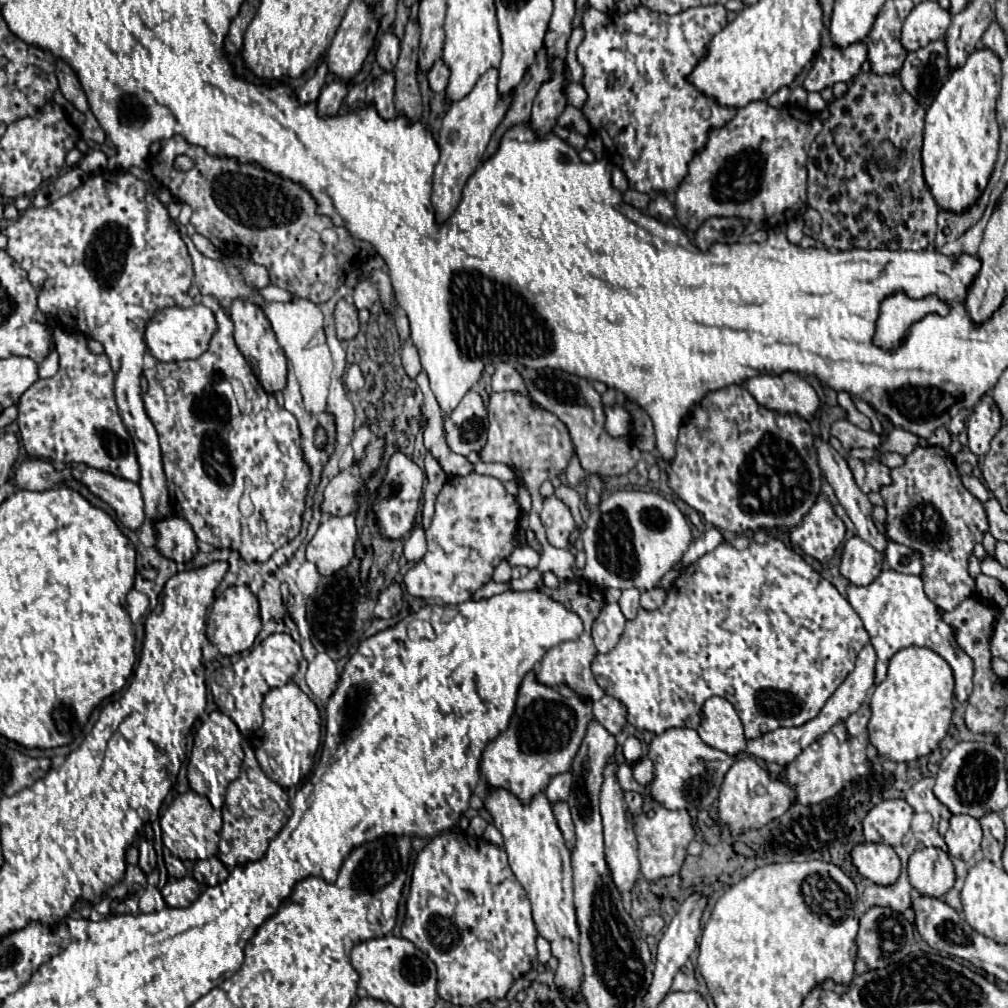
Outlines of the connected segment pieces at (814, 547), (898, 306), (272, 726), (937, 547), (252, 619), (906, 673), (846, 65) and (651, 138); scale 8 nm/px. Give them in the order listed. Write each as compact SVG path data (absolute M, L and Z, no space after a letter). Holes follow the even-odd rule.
M823 494L817 498L811 512L803 518L801 526L791 528L791 542L801 546L805 554L817 558L819 562L831 560L843 538L845 526Z
M905 294L889 296L881 304L881 316L877 320L877 332L875 332L877 346L887 350L897 348L901 340L907 336L909 326L921 320L929 312L947 314L949 308L935 296L927 296L923 300L911 300Z
M287 682L281 688L271 688L263 700L263 726L259 728L261 746L255 746L255 756L263 772L283 788L295 786L312 772L315 754L321 742L321 718L317 706L295 684Z
M917 446L897 468L889 468L891 484L881 486L879 494L887 510L887 538L919 552L923 562L921 580L927 598L943 610L953 610L975 592L967 572L967 558L973 544L989 528L981 502L961 484L961 476L947 450L939 446Z
M245 584L229 586L215 598L209 620L207 620L207 634L223 656L233 656L237 652L251 648L259 630L261 630L259 602L257 602L257 596L249 590L249 586L245 586Z
M917 646L899 650L889 660L887 678L875 686L875 692L869 702L871 718L867 724L867 732L869 732L869 742L877 748L877 754L895 762L911 762L935 750L951 726L953 688L955 682L953 682L951 666L939 654L931 652L929 648L917 648Z
M863 42L853 44L845 50L827 46L815 58L811 72L803 82L803 88L807 92L821 92L823 88L833 86L837 82L851 82L859 74L865 58L867 58L867 48Z
M721 4L697 6L697 8L689 8L689 10L683 10L683 12L673 14L673 16L663 14L663 12L653 12L653 10L645 8L645 6L639 6L639 8L635 8L635 10L627 12L627 14L599 12L599 10L595 10L595 8L587 8L587 10L585 10L585 14L583 14L585 38L583 38L583 42L579 44L579 48L577 48L577 60L579 60L579 64L583 66L583 72L585 72L585 76L583 76L583 86L585 86L587 96L589 96L587 102L585 102L585 106L583 106L583 114L585 114L587 120L591 122L593 132L601 136L609 160L625 172L625 176L629 178L629 186L631 186L633 190L637 190L637 192L647 192L647 194L673 192L673 190L681 184L681 180L685 178L685 174L687 174L689 158L693 158L693 154L697 154L697 150L701 150L701 146L705 146L707 136L709 136L709 130L715 128L715 126L723 126L727 120L733 118L735 110L725 108L725 112L723 112L721 106L717 106L715 98L705 96L703 92L699 92L699 90L687 80L689 74L693 72L693 68L695 68L695 66L699 64L699 60L705 56L705 50L707 50L707 44L711 42L711 38L713 38L725 24L727 24L727 10L725 10L725 6L721 6ZM703 108L709 108L709 110L711 110L711 118L703 118L703 116L701 116L701 110L703 110Z

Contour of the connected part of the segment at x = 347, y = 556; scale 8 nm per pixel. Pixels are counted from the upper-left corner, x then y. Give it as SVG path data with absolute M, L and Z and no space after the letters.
M329 516L323 518L319 530L307 544L307 560L317 566L323 576L329 576L343 566L347 566L353 558L357 542L355 516Z

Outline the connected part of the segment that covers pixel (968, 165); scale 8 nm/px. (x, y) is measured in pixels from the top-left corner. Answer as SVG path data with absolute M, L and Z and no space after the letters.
M975 50L965 66L957 68L925 116L923 176L941 210L965 212L983 194L993 172L999 150L999 124L995 120L995 100L1001 90L1001 60L991 50Z

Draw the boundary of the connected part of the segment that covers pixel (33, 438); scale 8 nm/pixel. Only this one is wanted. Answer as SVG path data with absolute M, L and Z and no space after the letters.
M55 328L53 340L59 352L59 372L53 378L37 380L17 404L17 424L29 456L59 464L87 464L113 476L139 482L141 474L133 440L121 422L113 394L115 376L109 358L105 358L105 354L91 354L83 334Z

